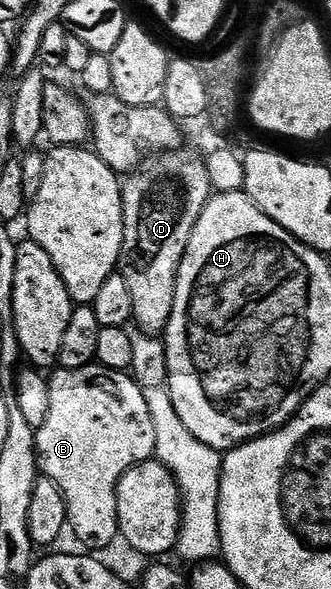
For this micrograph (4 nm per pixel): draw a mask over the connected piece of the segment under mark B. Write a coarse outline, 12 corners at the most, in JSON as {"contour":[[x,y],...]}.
{"contour":[[57,369],[37,465],[82,548],[118,542],[117,486],[154,458],[132,375]]}

